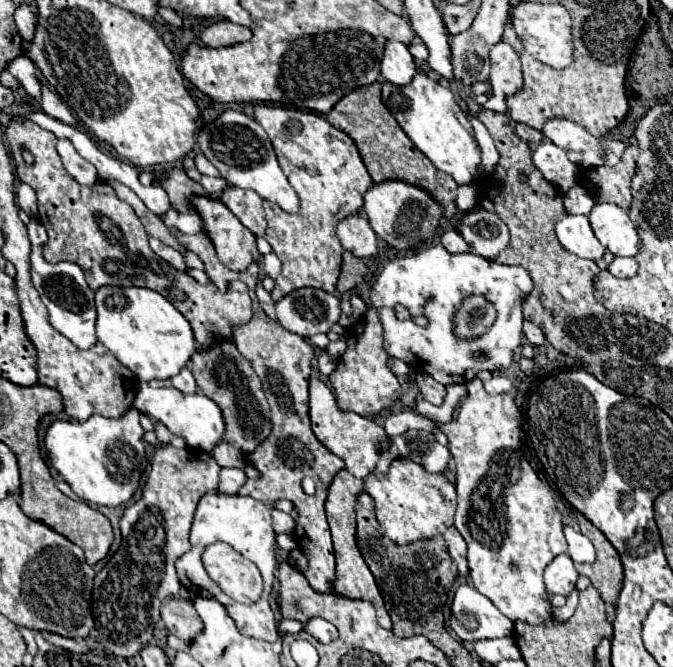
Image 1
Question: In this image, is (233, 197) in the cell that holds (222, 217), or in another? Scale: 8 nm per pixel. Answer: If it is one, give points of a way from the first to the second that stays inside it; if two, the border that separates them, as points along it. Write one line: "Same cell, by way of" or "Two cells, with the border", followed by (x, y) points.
Two cells, with the border (221, 198), (221, 201), (229, 207), (239, 218), (239, 221), (253, 235), (256, 235), (256, 238)

